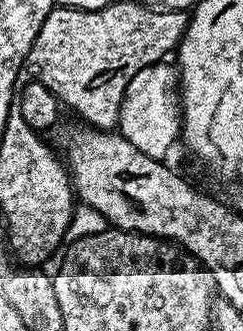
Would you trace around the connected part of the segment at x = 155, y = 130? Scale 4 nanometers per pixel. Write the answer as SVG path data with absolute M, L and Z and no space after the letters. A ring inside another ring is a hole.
M159 62L144 66L128 82L118 115L117 131L121 132L136 150L144 150L152 158L162 160L165 152L180 140L182 131L182 113L180 111L178 74L175 65L170 62Z

